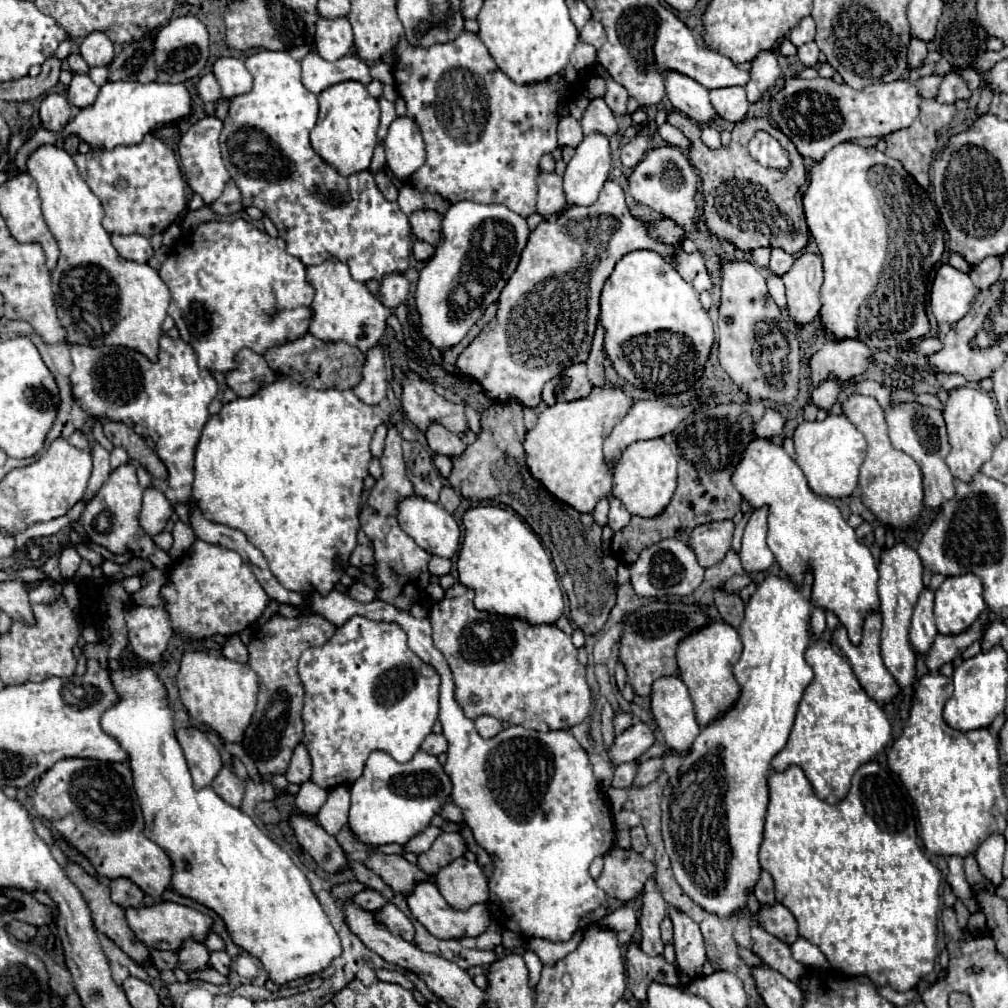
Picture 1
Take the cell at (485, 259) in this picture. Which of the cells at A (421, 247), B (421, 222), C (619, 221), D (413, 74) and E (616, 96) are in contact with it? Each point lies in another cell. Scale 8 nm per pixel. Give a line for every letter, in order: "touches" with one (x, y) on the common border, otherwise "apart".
A: touches (430, 258)
B: touches (441, 236)
C: touches (515, 268)
D: touches (491, 203)
E: apart

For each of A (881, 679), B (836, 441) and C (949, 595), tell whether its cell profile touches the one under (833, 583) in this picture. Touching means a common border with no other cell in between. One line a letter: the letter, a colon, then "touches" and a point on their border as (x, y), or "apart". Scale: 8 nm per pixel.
A: touches (862, 629)
B: touches (808, 484)
C: apart

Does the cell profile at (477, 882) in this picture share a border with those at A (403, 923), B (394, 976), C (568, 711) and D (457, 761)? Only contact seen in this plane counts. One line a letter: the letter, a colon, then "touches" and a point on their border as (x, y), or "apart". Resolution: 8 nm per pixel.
A: apart
B: apart
C: apart
D: touches (488, 890)

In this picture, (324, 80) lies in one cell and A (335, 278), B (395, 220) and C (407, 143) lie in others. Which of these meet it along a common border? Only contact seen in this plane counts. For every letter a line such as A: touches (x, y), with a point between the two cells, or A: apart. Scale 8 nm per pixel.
A: apart
B: touches (303, 83)
C: apart

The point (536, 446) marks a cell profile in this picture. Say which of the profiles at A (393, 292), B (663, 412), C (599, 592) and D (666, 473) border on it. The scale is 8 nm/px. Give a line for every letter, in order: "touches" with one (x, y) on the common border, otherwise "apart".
A: apart
B: touches (609, 434)
C: touches (543, 484)
D: touches (612, 478)

